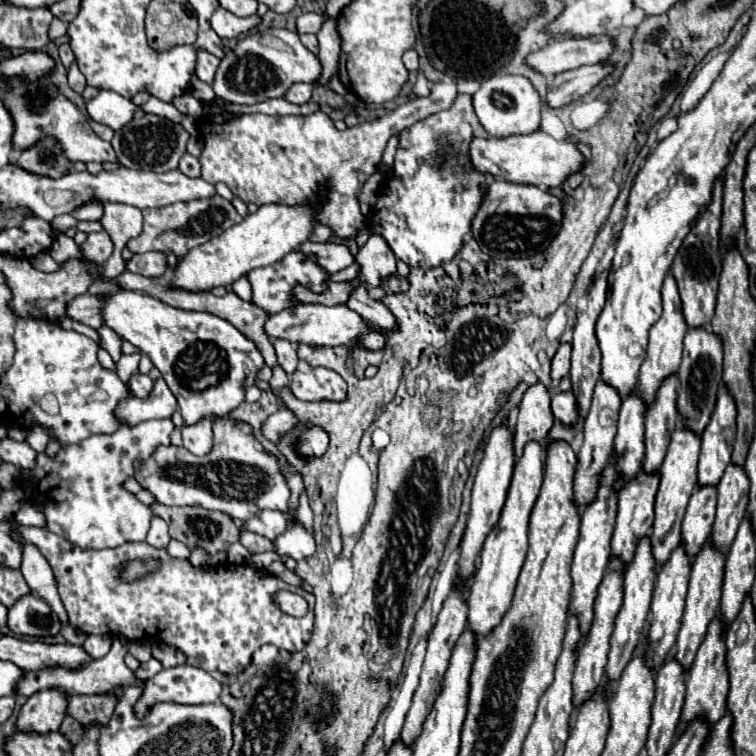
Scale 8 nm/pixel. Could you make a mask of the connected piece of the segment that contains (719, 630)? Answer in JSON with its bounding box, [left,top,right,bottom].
[676,612,730,736]

